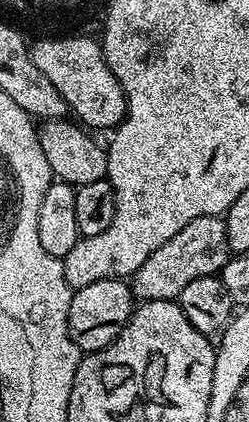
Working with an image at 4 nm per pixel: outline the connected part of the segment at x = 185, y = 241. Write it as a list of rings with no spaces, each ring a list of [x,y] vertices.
[[[204,216],[195,218],[195,222],[187,222],[175,238],[167,238],[143,266],[139,266],[137,272],[131,278],[133,295],[138,301],[147,300],[171,300],[176,301],[183,289],[195,278],[215,276],[225,267],[230,258],[229,243],[227,242],[227,230],[225,221],[220,216]]]

